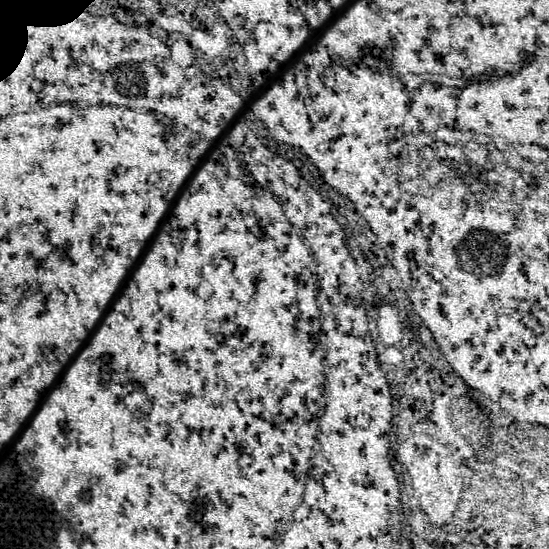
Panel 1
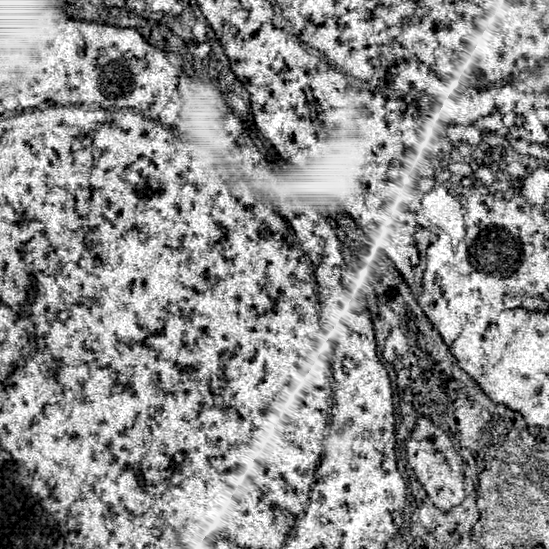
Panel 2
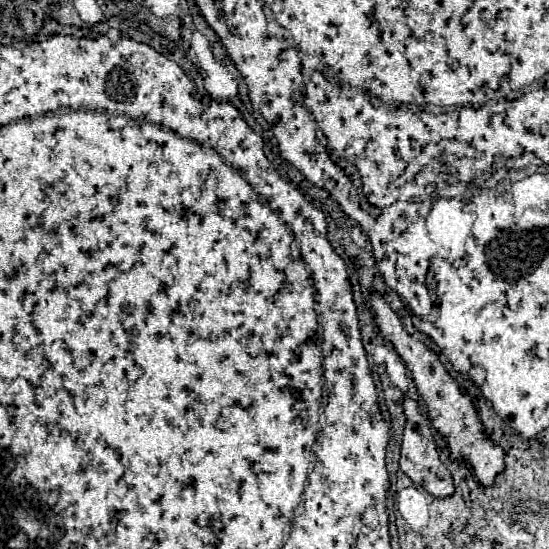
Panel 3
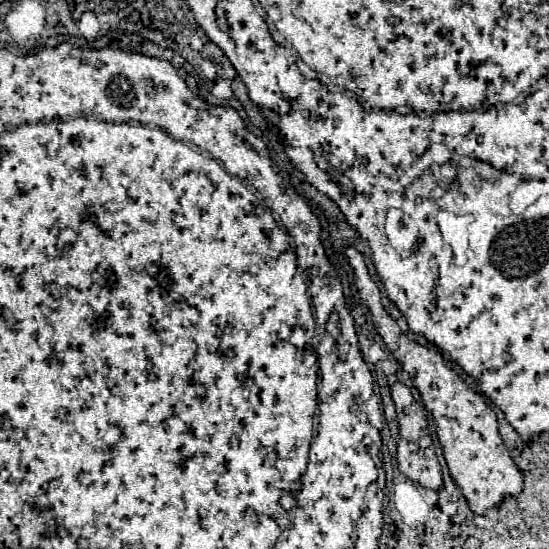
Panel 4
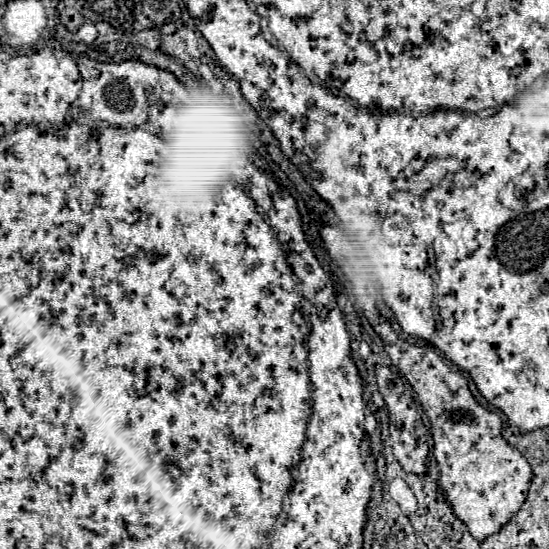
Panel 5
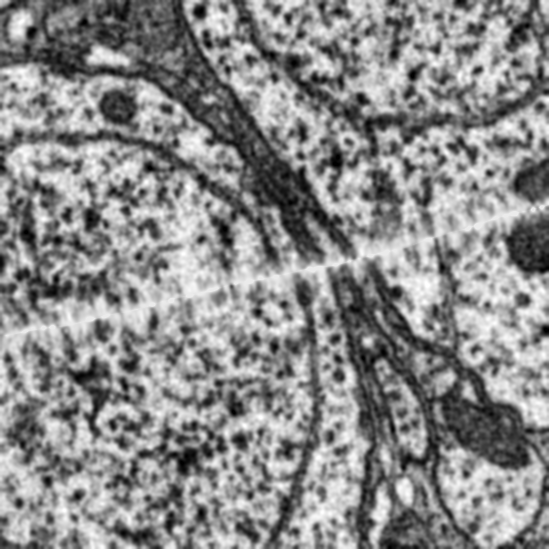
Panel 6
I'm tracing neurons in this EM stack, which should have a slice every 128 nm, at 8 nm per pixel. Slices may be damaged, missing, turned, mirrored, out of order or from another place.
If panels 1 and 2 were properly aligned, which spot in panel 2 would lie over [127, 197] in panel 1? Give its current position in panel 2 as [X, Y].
[113, 194]

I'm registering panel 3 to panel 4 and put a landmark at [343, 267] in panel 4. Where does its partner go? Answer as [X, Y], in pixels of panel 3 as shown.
[343, 267]

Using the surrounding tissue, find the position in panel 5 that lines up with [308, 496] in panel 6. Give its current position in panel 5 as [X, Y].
[298, 495]

